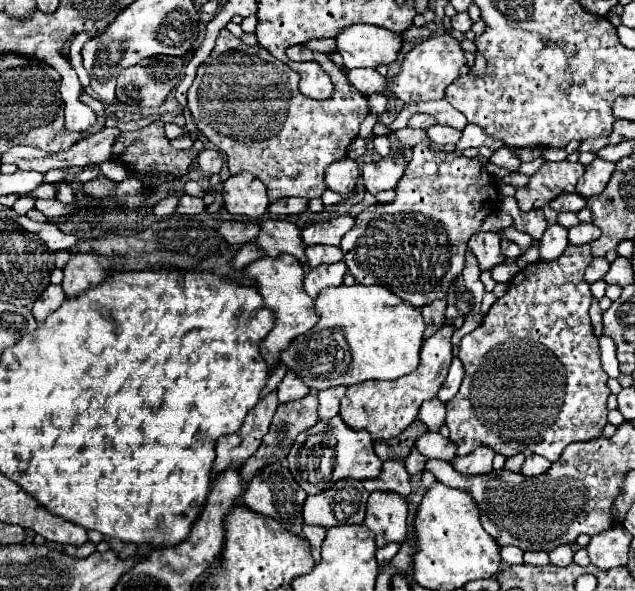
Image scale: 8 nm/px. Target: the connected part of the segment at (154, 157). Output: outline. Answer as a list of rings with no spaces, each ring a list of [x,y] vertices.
[[[153,121],[139,131],[123,131],[113,145],[113,159],[117,159],[141,173],[171,173],[175,177],[181,177],[181,175],[185,175],[185,171],[189,169],[189,165],[195,157],[197,157],[195,147],[185,149],[185,151],[171,147],[171,141],[165,137],[165,131],[163,131],[163,121]]]

